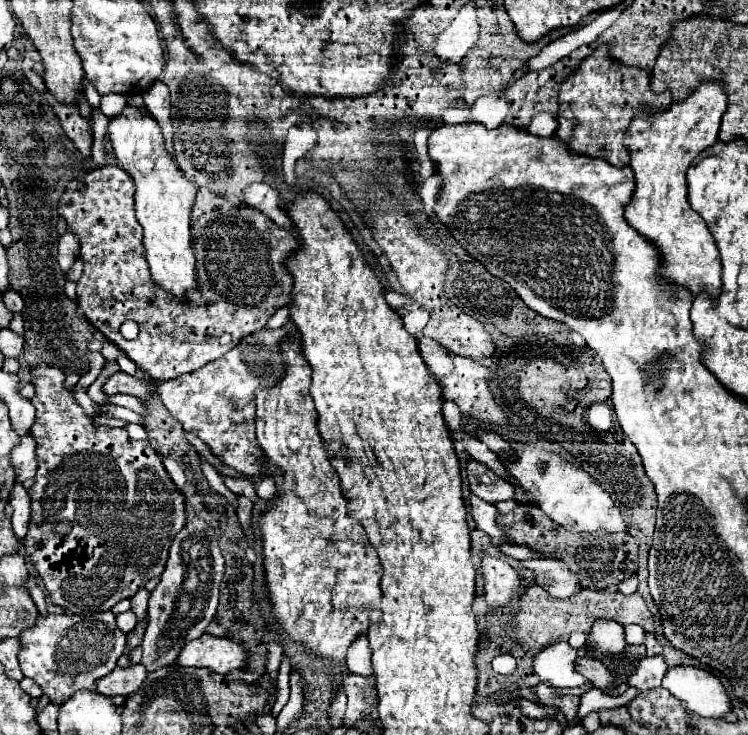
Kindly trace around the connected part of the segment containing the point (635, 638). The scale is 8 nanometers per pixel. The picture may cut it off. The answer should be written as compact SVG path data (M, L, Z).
M624 626L624 638L628 644L642 644L644 642L644 630L640 626Z

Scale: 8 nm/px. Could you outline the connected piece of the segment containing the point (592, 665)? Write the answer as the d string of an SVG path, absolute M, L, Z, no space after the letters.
M578 656L576 658L576 670L590 682L594 682L596 688L612 688L612 680L614 676L610 674L610 670L600 664L598 660L592 660L592 658L586 658L586 656Z

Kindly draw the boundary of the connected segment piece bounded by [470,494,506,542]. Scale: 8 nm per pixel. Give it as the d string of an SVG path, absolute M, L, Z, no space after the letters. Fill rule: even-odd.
M470 494L470 506L472 506L472 518L474 518L476 526L482 532L486 532L488 536L500 538L500 540L506 542L504 530L496 526L496 514L498 514L498 510L492 504L488 504L482 498L478 498L476 494Z

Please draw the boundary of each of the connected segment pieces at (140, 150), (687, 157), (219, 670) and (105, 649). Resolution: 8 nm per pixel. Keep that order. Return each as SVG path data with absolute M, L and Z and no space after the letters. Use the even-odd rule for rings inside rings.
M126 106L118 116L110 118L108 136L118 164L136 182L136 218L144 228L144 248L154 282L176 296L196 288L196 266L190 236L190 212L196 198L194 180L188 178L168 154L160 124L152 118L148 108Z
M704 82L688 100L672 104L668 112L636 116L624 138L636 180L634 194L624 206L624 218L638 234L656 246L660 254L658 278L690 290L692 298L702 292L710 294L710 298L718 298L718 290L722 288L718 248L710 230L706 230L702 218L694 214L686 198L686 170L700 152L716 144L724 110L726 92L716 86L716 82Z
M204 634L182 648L178 666L204 666L216 674L230 674L234 670L242 670L248 664L248 658L250 654L238 642Z
M98 612L88 616L78 614L38 614L36 624L20 634L18 662L22 674L32 678L50 698L60 706L78 690L96 690L96 680L108 676L122 656L126 636L116 626L112 612Z

